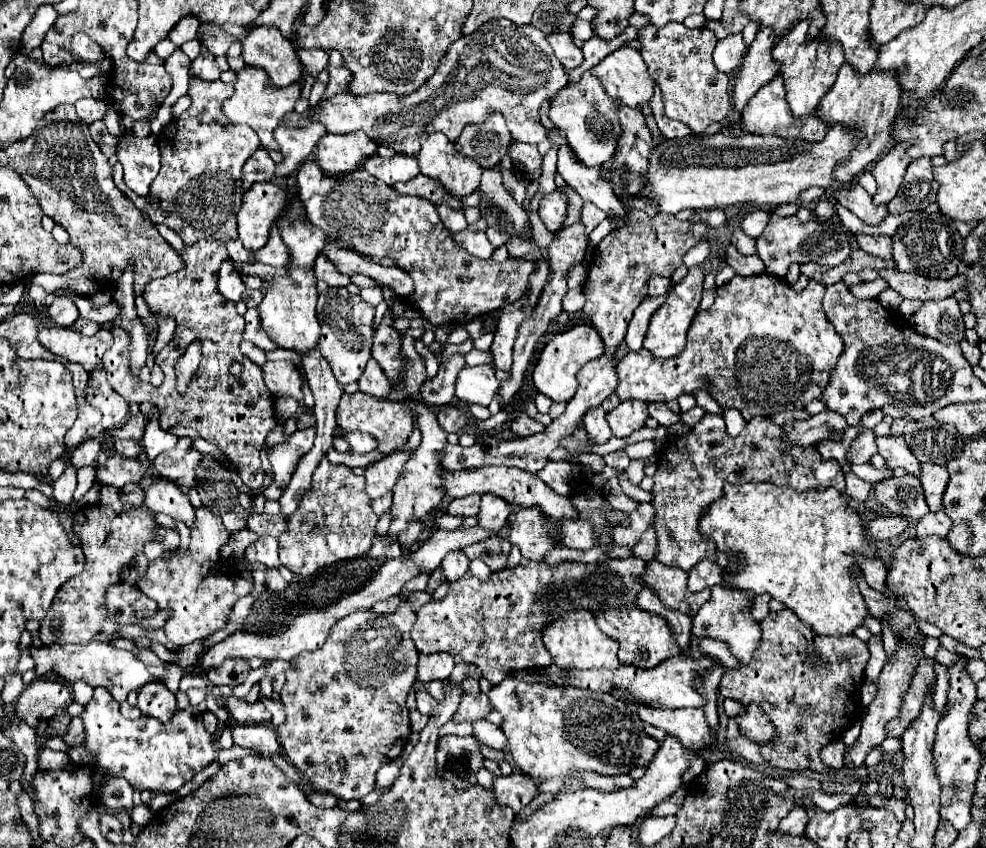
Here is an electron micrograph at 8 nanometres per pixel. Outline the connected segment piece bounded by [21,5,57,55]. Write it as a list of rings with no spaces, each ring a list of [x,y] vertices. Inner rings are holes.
[[[41,5],[37,9],[37,13],[33,15],[31,23],[25,27],[23,37],[21,37],[21,51],[25,55],[29,55],[35,47],[41,45],[47,29],[55,23],[55,19],[57,19],[57,11],[51,5]]]

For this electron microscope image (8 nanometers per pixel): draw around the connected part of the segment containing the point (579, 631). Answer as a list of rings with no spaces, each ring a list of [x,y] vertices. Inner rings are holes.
[[[575,611],[567,619],[559,619],[555,623],[545,625],[543,643],[545,643],[547,651],[551,653],[553,663],[557,667],[571,667],[571,669],[609,667],[609,669],[617,669],[617,665],[621,665],[617,659],[617,643],[597,629],[595,615],[591,615],[589,611]]]

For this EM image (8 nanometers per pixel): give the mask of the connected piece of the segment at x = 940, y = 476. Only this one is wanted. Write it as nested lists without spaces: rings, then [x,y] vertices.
[[[921,463],[921,477],[919,477],[923,489],[925,489],[925,499],[931,511],[941,509],[941,495],[945,491],[945,485],[949,481],[947,467],[943,465],[925,465]]]

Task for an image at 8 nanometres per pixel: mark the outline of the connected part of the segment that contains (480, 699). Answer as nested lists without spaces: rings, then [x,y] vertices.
[[[485,693],[463,695],[459,703],[459,723],[485,719],[491,711],[493,711],[493,705],[489,705],[489,697]]]

